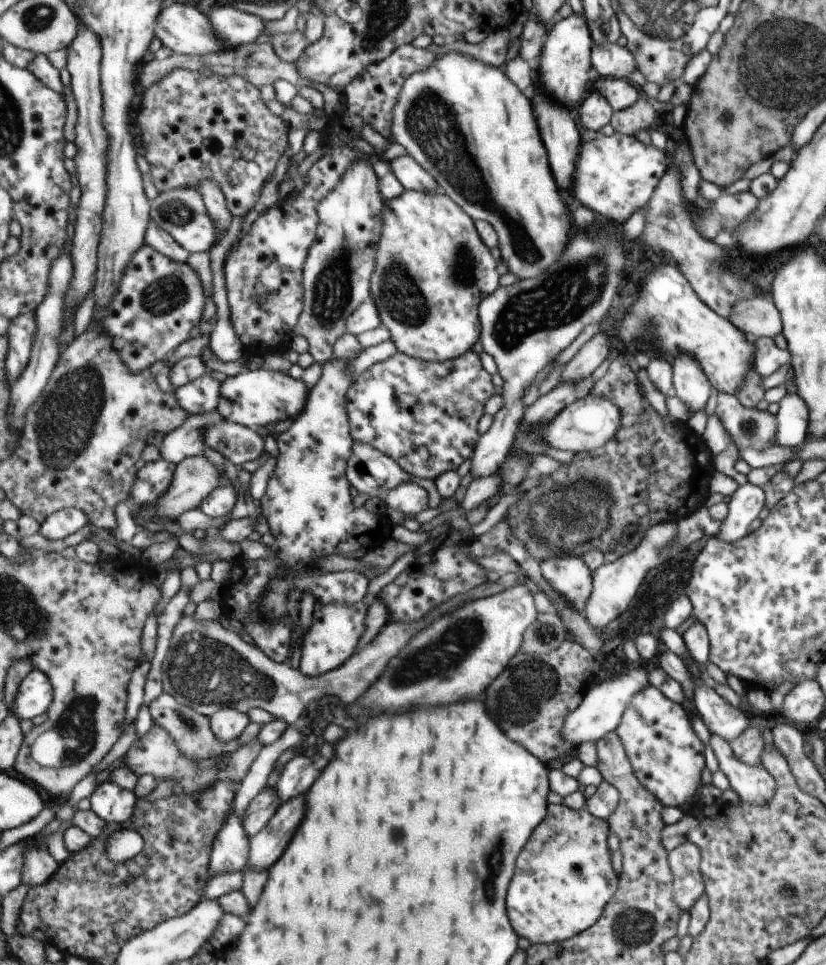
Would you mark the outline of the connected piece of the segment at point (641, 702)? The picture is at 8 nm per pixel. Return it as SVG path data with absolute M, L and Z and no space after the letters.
M649 685L631 699L615 734L624 744L629 762L632 764L641 786L645 787L664 807L680 807L696 794L700 794L707 803L713 804L714 798L720 798L723 794L712 785L702 785L702 771L705 768L705 744L693 730L692 720L686 708L674 703L672 699L666 698L664 692L659 688Z

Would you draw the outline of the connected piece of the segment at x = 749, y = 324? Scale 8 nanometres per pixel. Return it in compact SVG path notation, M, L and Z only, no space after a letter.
M758 296L748 301L739 301L729 321L751 339L771 337L783 332L780 312L771 297Z

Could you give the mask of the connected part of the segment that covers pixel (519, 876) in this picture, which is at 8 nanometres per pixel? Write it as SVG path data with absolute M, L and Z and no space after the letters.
M548 804L548 814L546 814L546 818L536 826L534 832L532 832L532 836L530 836L528 842L526 842L524 848L520 851L518 858L515 860L515 871L509 884L510 888L507 890L505 902L508 910L508 918L510 918L510 924L512 924L512 928L516 930L518 936L527 938L531 943L546 945L576 937L577 934L590 929L590 926L596 924L600 916L602 916L606 904L612 899L616 890L618 890L619 884L618 870L614 870L614 850L610 850L611 833L609 825L610 822L597 818L596 815L589 814L586 808L576 810L568 808L568 806L564 804Z

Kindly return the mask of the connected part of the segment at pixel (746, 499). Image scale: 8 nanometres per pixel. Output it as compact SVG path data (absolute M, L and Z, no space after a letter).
M750 482L739 486L731 496L727 506L729 514L721 522L716 538L726 543L734 543L745 538L750 532L750 524L759 518L761 510L765 507L765 493L762 487Z

